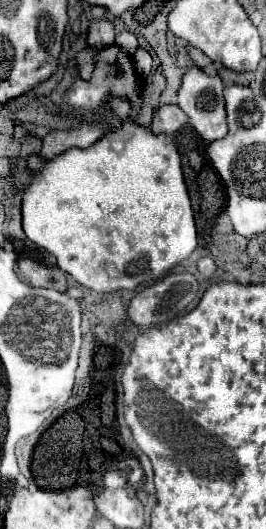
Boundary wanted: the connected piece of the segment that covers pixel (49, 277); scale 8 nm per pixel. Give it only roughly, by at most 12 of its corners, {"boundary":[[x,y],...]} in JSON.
{"boundary":[[18,260],[18,274],[36,288],[66,290],[60,268]]}

